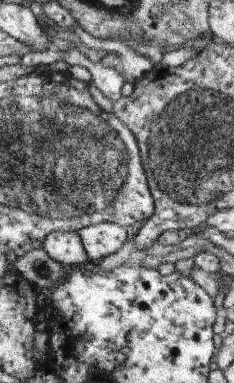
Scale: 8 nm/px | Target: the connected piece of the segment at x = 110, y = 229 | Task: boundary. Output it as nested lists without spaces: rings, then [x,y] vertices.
[[[98,223],[77,232],[90,262],[101,261],[119,251],[128,242],[126,228],[116,223]]]

